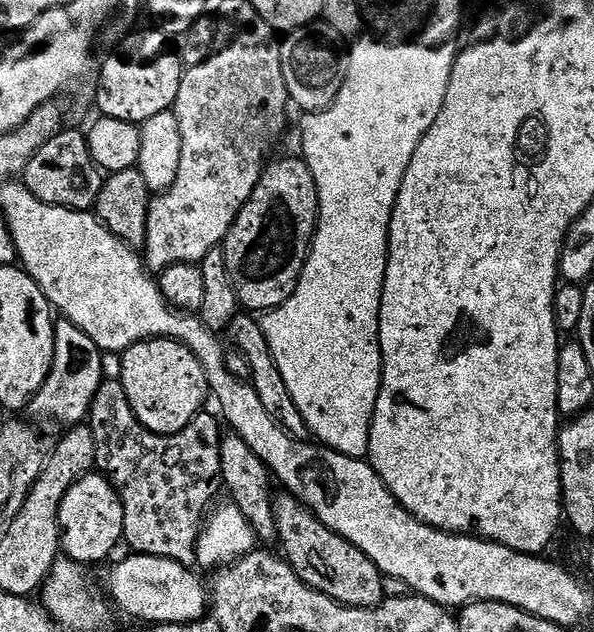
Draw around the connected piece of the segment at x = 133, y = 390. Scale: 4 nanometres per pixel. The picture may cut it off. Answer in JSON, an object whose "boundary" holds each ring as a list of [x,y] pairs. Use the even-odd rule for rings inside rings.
{"boundary":[[[158,337],[152,341],[140,341],[120,354],[121,374],[119,380],[131,403],[131,411],[151,432],[159,435],[175,435],[191,423],[206,408],[205,400],[211,394],[207,375],[203,375],[203,363],[178,341]]]}

